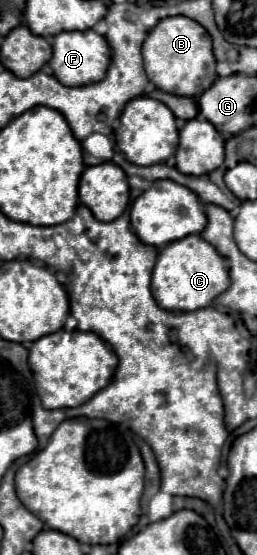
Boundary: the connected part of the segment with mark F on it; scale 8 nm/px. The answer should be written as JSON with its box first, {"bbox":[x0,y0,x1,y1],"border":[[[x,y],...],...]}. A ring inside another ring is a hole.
{"bbox":[49,31,111,85],"border":[[[89,31],[61,32],[53,41],[53,57],[49,61],[55,77],[63,81],[63,85],[89,85],[91,81],[99,81],[103,73],[107,73],[107,65],[111,61],[111,49],[103,35]]]}

